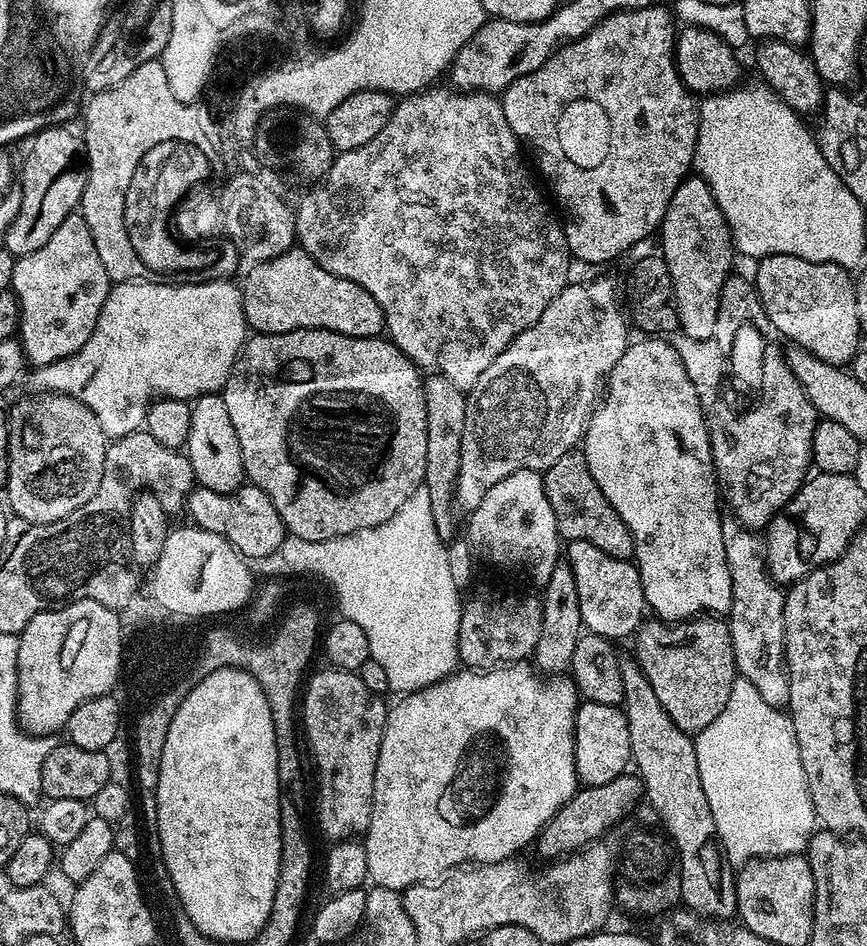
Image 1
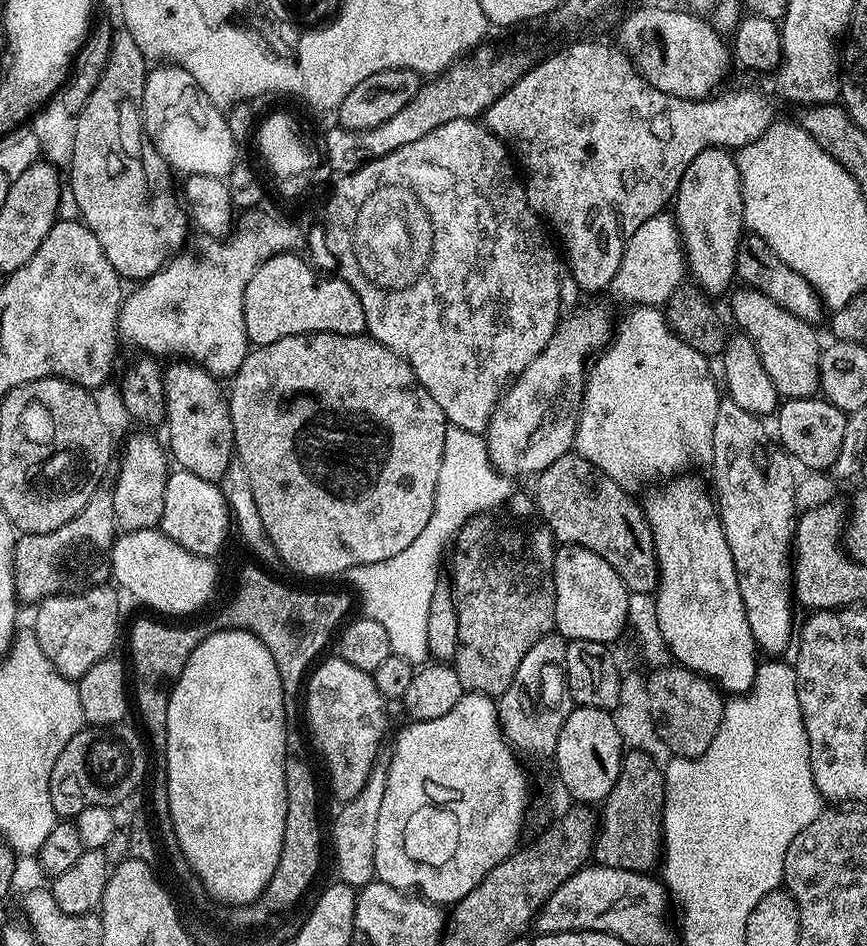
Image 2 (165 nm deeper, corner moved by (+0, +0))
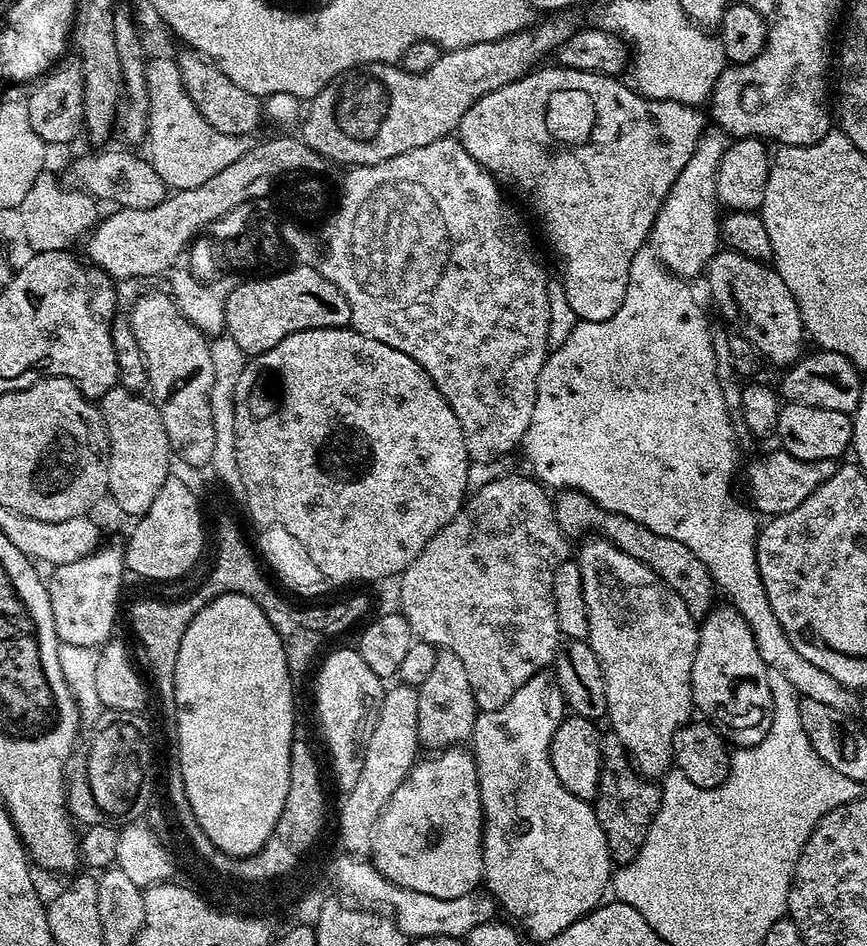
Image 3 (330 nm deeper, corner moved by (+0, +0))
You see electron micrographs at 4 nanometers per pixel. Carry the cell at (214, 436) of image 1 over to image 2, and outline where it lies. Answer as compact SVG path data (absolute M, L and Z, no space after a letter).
M177 359L164 368L164 398L166 404L166 448L171 459L183 471L198 474L198 478L218 482L231 463L234 454L232 423L221 381L187 360Z

